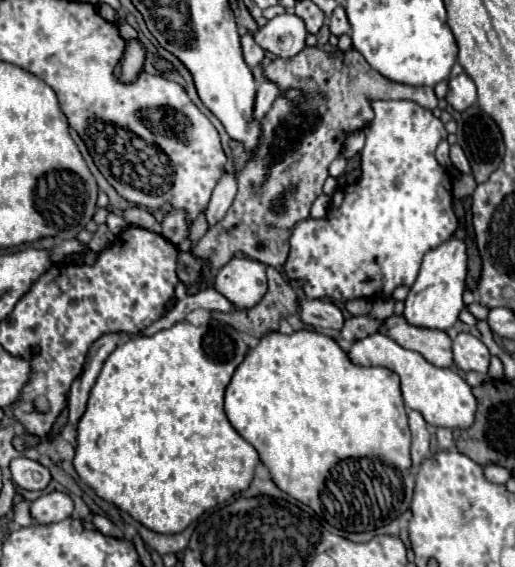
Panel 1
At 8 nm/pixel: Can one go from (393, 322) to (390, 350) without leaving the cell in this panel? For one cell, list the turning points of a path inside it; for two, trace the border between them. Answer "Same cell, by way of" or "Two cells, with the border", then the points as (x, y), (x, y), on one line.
Two cells, with the border (382, 331), (404, 347), (404, 349), (411, 349), (421, 353), (422, 357), (430, 363), (438, 367), (454, 368)

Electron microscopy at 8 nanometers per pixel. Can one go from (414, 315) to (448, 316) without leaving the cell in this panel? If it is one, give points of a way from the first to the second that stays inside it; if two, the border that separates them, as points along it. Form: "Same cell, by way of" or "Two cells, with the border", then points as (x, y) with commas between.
Same cell, by way of (433, 319)

